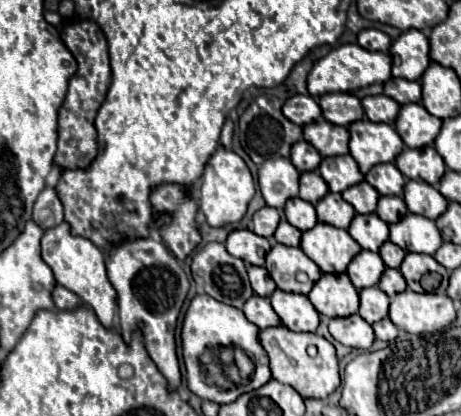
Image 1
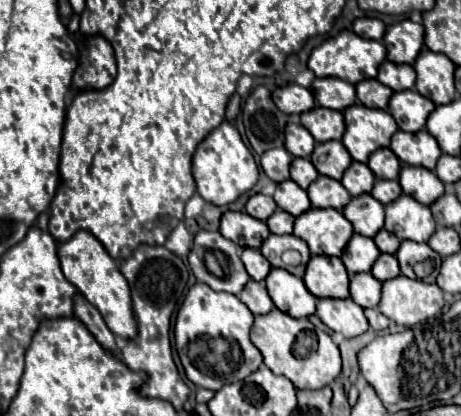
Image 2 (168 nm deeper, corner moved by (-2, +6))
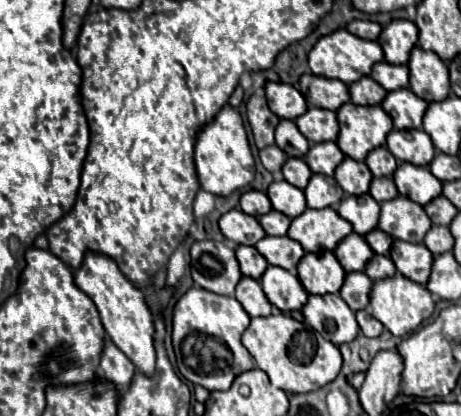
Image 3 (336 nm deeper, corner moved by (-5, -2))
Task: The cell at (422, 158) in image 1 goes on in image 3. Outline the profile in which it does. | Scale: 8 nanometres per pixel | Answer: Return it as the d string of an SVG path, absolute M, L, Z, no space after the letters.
M391 130L387 134L385 146L389 152L403 162L411 162L415 166L427 166L435 156L435 146L425 130Z

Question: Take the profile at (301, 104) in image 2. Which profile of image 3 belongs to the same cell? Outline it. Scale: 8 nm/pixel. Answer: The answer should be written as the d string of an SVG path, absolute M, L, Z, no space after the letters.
M267 82L265 84L265 92L267 92L267 104L269 104L269 108L279 118L295 120L295 118L299 118L301 114L307 112L307 100L291 84Z

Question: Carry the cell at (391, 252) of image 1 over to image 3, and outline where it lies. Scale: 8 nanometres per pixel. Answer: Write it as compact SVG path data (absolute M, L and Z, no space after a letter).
M379 228L367 232L365 240L367 240L367 244L371 246L371 250L373 250L375 254L389 254L391 244L393 244L393 238L387 236L387 234L385 234L383 230L379 230Z

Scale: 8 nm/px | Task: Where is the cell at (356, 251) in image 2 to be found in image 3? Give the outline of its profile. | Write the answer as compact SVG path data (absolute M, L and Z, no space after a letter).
M351 232L351 236L345 236L337 244L335 256L345 272L357 272L357 270L365 270L365 264L371 260L373 252L363 236Z

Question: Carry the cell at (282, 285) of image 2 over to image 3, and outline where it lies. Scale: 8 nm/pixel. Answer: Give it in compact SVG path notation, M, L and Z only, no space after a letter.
M267 266L259 282L267 300L281 312L299 310L307 302L307 290L299 282L299 278L285 268Z

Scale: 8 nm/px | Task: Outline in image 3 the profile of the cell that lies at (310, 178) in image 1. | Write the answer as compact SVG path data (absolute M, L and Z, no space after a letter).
M287 158L285 166L281 168L285 180L297 188L305 188L309 178L311 178L311 168L307 166L307 162L303 162L303 158Z

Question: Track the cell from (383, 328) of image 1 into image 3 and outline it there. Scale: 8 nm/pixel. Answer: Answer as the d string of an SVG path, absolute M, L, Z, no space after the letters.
M359 310L355 314L357 314L357 324L361 328L361 334L379 336L383 332L383 324L379 324L379 320L375 320L367 310Z

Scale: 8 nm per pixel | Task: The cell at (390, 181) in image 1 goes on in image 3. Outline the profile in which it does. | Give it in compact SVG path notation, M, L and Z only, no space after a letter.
M379 146L379 148L371 150L367 154L365 164L369 166L369 170L371 170L371 174L375 178L379 178L379 176L387 176L389 178L389 176L393 176L393 172L397 168L395 156L391 156L391 152L385 146Z

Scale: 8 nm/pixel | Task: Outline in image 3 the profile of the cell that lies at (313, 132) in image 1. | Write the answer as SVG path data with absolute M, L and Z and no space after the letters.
M311 106L303 116L295 120L295 124L309 142L337 140L337 134L339 134L339 122L335 112L325 108Z

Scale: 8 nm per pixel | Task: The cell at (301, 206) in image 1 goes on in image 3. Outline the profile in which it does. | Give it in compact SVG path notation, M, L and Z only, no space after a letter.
M285 180L273 182L273 184L267 188L267 196L269 196L273 208L275 208L277 212L283 212L283 214L289 216L289 218L299 216L299 214L307 208L303 190L295 188L293 184L289 184L289 182L285 182Z

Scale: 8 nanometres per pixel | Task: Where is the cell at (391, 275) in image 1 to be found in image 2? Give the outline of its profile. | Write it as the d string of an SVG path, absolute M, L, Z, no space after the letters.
M382 254L382 256L376 260L374 268L372 268L372 276L378 278L380 282L392 280L392 278L400 276L400 264L398 264L398 260L396 260L392 254Z

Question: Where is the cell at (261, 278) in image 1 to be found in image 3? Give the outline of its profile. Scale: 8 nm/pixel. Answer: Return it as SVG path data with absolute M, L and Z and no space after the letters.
M239 244L237 250L235 250L235 256L237 256L237 262L241 266L241 272L245 276L255 278L255 280L259 280L261 274L265 272L265 268L269 266L267 260L263 260L263 256L259 256L259 252L257 252L255 246Z

